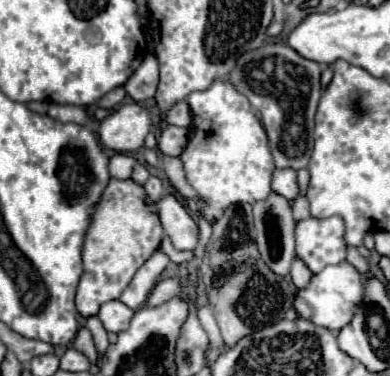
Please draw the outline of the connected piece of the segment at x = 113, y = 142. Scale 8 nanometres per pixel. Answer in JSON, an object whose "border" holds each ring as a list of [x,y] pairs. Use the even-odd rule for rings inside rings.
{"border":[[[129,103],[113,111],[101,121],[99,139],[107,149],[129,153],[143,147],[143,141],[151,129],[151,117],[145,107]]]}

